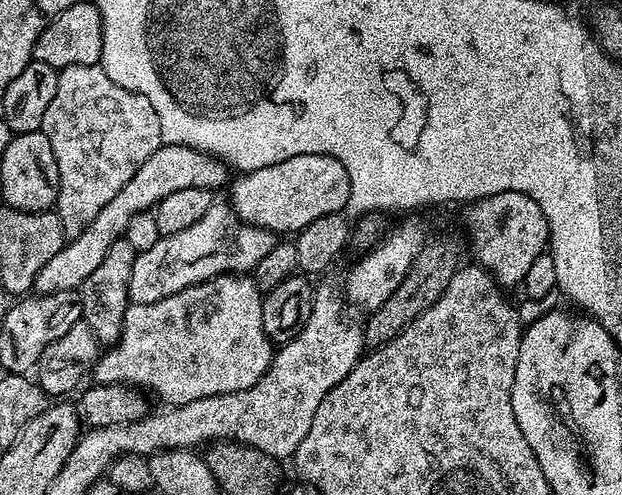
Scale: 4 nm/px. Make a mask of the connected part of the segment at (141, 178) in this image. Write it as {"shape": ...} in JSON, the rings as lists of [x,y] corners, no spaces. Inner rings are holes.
{"shape":[[[166,144],[160,146],[157,152],[153,152],[153,156],[149,156],[149,160],[145,160],[145,164],[141,164],[141,168],[137,168],[137,172],[133,172],[133,180],[129,180],[129,184],[125,184],[125,188],[121,188],[121,192],[117,192],[117,196],[113,196],[113,200],[109,200],[109,204],[105,204],[105,208],[101,208],[101,212],[97,212],[97,216],[93,216],[93,220],[80,234],[63,245],[57,252],[57,256],[53,256],[53,260],[47,261],[45,268],[41,268],[41,272],[37,272],[37,280],[33,287],[34,293],[52,294],[58,290],[79,290],[83,281],[100,266],[101,260],[105,260],[105,252],[109,252],[109,248],[115,241],[126,235],[129,220],[133,220],[133,216],[154,211],[156,202],[165,200],[165,196],[169,196],[181,188],[205,188],[215,192],[218,191],[218,186],[226,187],[229,182],[226,169],[228,170],[228,167],[220,159],[205,154],[201,150],[195,150],[191,146],[169,146]]]}

